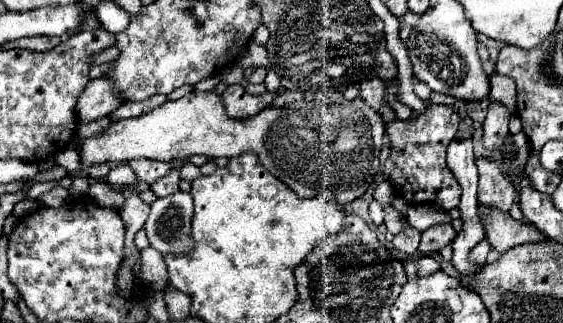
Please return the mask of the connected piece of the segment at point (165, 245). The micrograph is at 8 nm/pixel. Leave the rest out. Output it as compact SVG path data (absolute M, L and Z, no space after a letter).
M174 192L164 198L156 198L150 204L150 216L146 220L146 234L150 246L162 254L190 252L190 224L194 204L190 192Z

